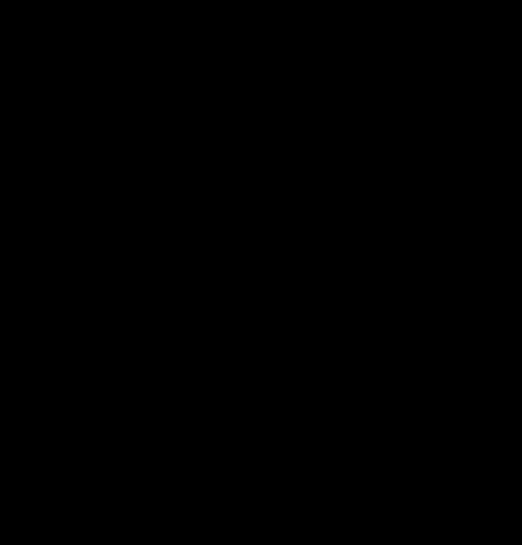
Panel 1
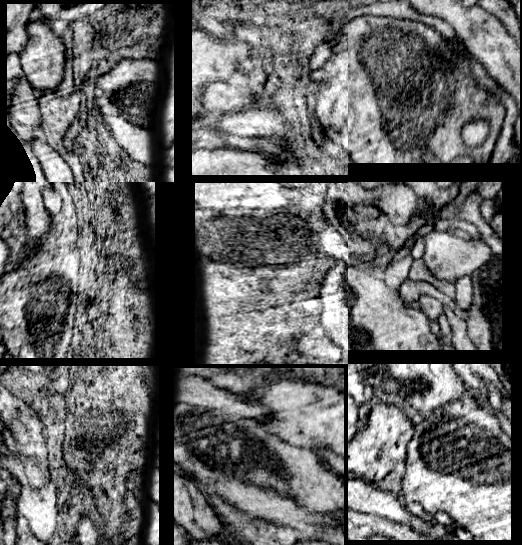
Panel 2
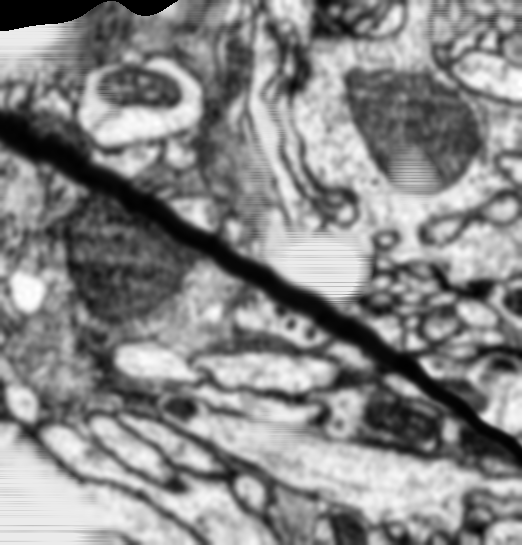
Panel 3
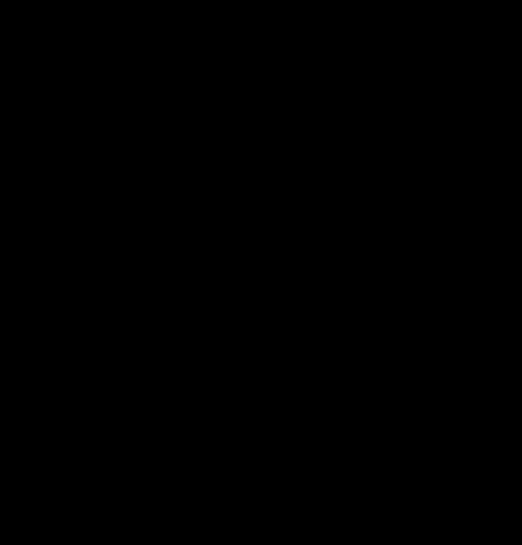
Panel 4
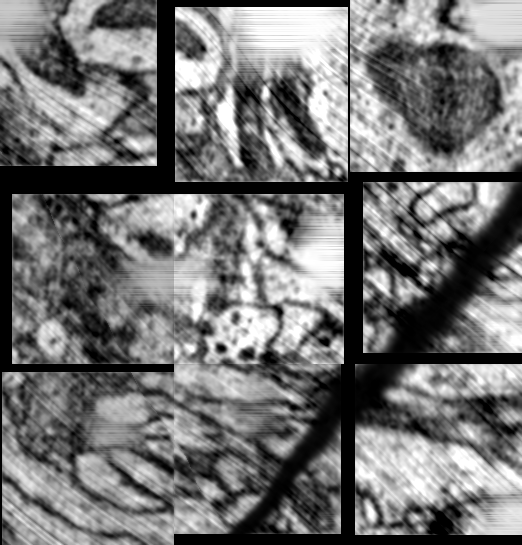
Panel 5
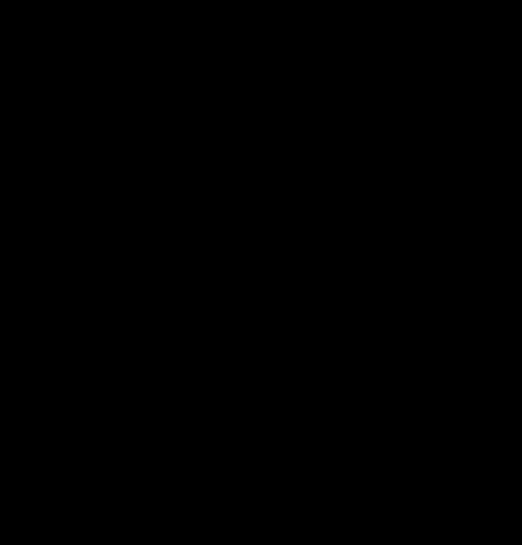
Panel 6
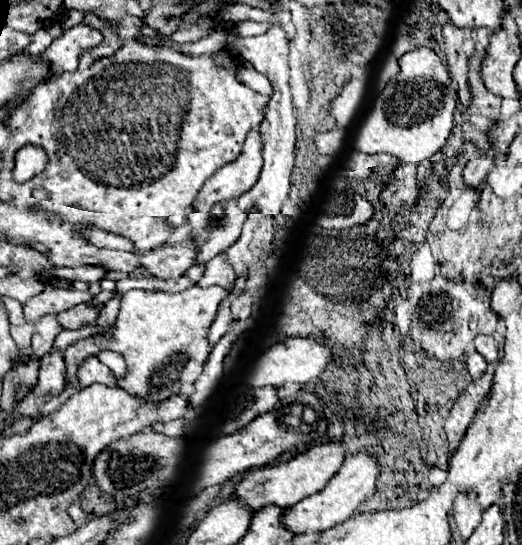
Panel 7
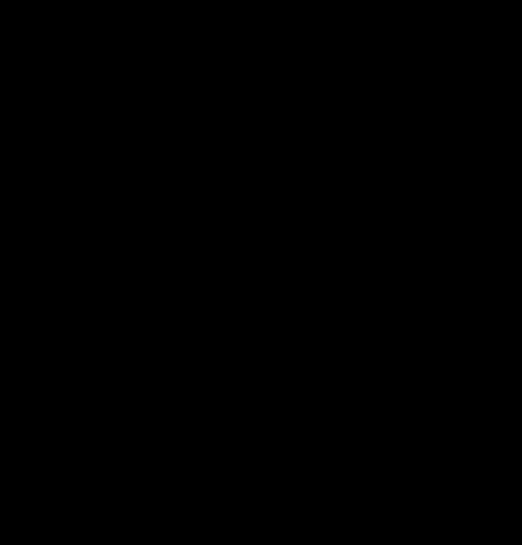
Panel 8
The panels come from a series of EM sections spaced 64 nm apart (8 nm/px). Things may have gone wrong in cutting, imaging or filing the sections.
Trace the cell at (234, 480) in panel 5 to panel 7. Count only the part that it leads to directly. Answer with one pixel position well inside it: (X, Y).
(223, 527)

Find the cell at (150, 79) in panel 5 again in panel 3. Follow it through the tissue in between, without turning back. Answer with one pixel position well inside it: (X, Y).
(179, 154)

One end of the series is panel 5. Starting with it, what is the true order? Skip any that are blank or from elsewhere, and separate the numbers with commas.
5, 3, 7, 2

